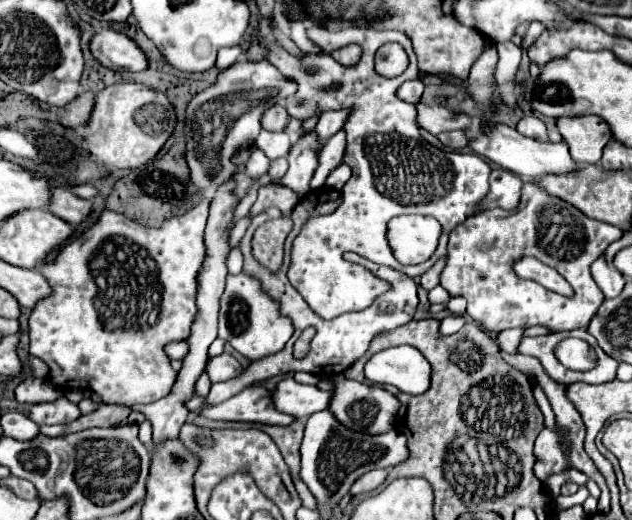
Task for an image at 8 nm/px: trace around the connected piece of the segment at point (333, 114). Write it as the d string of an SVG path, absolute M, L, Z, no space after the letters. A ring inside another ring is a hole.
M327 111L327 113L323 113L317 121L317 127L315 127L317 139L325 141L325 139L333 137L337 131L343 129L345 119L347 119L347 111Z

